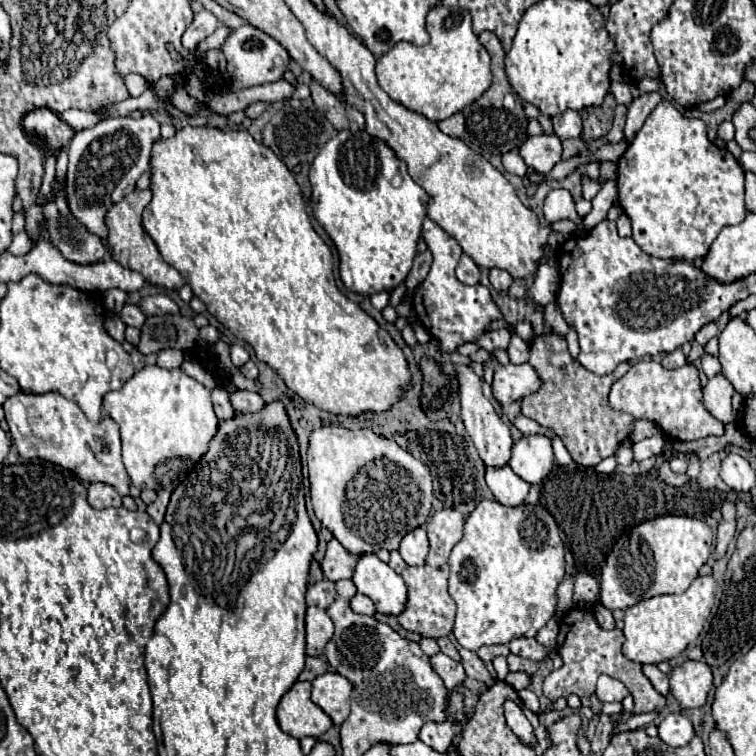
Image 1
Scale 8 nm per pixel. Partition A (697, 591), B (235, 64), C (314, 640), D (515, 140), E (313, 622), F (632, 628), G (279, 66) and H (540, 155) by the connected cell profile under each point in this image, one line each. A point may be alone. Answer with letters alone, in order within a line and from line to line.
A F
B G
C E
D
H

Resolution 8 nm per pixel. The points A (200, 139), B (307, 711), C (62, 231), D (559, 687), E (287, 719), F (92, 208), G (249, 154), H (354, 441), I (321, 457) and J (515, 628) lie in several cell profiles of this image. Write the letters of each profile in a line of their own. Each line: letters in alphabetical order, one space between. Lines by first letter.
A G
B E
C
D
F
H I
J

